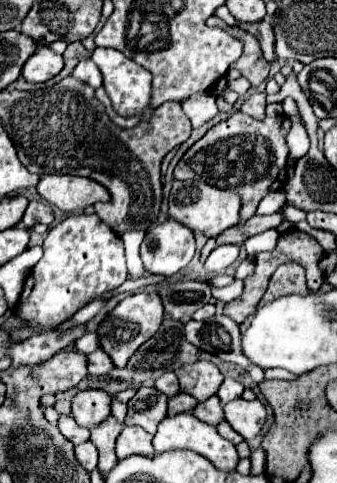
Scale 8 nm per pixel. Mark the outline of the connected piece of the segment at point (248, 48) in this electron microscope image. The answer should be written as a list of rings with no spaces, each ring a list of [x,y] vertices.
[[[211,16],[207,20],[207,26],[219,26],[219,28],[235,28],[235,36],[243,40],[245,44],[245,50],[243,50],[243,56],[237,60],[237,64],[233,64],[231,68],[239,70],[241,76],[245,76],[253,88],[257,88],[261,82],[267,80],[269,76],[269,62],[263,58],[263,52],[261,52],[261,46],[257,42],[257,38],[253,34],[249,34],[247,30],[243,28],[237,28],[237,26],[227,26],[221,18],[217,16]]]

